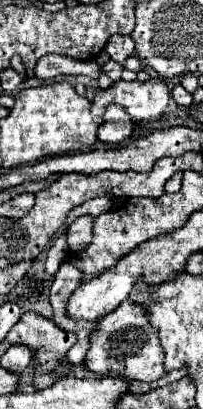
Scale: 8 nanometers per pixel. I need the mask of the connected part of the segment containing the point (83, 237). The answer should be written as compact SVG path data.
M81 216L67 228L67 244L71 252L79 252L87 242L91 242L91 216Z

